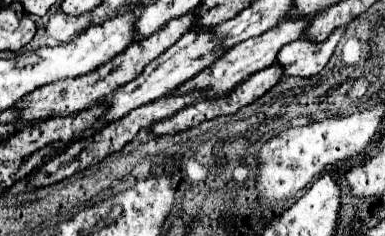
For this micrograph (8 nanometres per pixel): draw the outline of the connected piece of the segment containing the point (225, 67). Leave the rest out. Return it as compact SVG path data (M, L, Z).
M284 18L278 26L274 26L274 30L268 30L266 34L260 34L258 38L250 38L246 42L240 42L238 46L234 46L234 50L228 50L212 66L208 66L206 70L202 70L194 78L186 80L174 94L186 94L186 92L196 90L196 88L204 88L208 98L216 98L216 96L228 94L234 86L238 86L250 74L274 64L274 58L278 56L278 50L282 50L282 46L298 40L306 32L306 26L310 26L310 18Z

